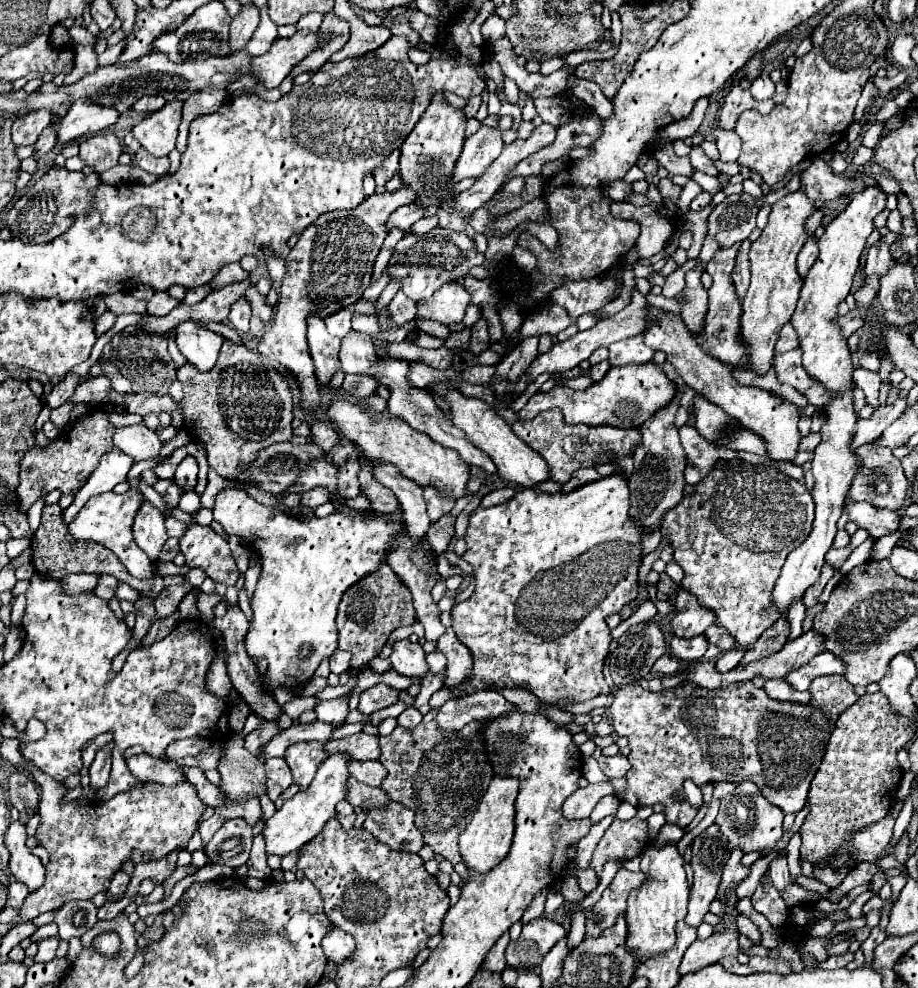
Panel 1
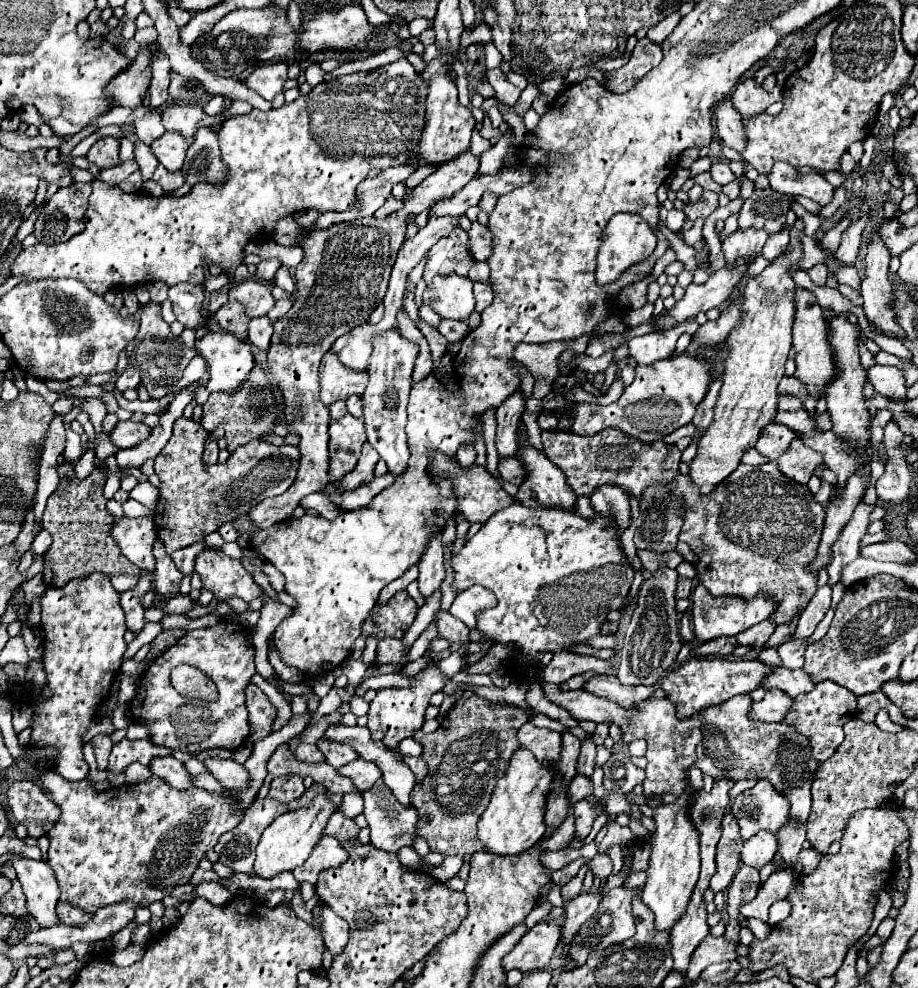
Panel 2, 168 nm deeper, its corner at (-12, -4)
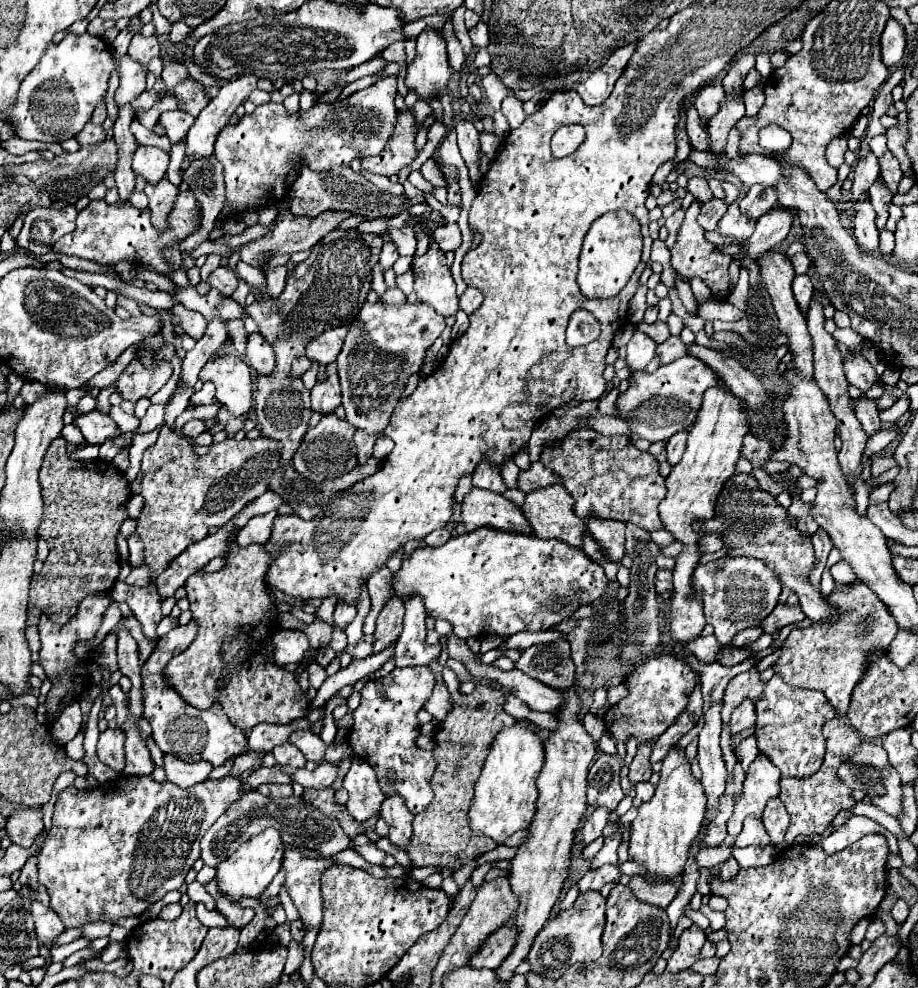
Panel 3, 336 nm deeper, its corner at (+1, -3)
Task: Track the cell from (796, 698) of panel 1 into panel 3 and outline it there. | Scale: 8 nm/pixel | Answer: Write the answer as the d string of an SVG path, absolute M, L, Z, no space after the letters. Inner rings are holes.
M745 699L733 713L729 719L729 733L737 735L739 731L745 731L749 727L755 725L755 703Z

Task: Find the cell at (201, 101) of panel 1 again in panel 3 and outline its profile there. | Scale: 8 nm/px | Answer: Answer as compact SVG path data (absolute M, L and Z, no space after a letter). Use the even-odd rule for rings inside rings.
M203 157L199 161L193 161L181 177L189 185L197 201L203 205L201 228L180 243L180 251L190 256L196 247L208 240L209 233L215 225L215 219L219 217L225 205L223 165L215 157L207 157L207 159Z

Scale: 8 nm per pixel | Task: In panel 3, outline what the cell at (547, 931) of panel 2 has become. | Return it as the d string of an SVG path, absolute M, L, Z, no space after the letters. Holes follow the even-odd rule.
M503 925L501 929L493 931L493 935L487 937L485 945L473 953L473 961L469 961L469 967L473 969L497 969L503 959L511 953L517 941L517 931L509 925Z

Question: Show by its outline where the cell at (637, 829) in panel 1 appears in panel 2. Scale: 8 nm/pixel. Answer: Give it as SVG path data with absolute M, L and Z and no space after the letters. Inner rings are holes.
M612 822L612 824L608 826L608 832L606 832L604 840L598 844L598 850L600 850L600 852L606 852L606 850L612 848L614 844L622 846L622 844L628 842L628 840L638 840L638 838L632 834L632 830L630 830L628 826L618 826L618 824Z

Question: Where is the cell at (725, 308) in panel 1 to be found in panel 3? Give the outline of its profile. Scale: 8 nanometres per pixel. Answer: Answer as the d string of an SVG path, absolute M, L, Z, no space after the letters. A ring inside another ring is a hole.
M741 187L741 193L739 197L729 205L727 213L723 215L723 219L719 221L719 233L725 233L729 237L735 237L735 239L747 239L753 229L755 229L755 221L751 217L745 217L741 211L739 211L739 201L741 197L747 193L745 187Z

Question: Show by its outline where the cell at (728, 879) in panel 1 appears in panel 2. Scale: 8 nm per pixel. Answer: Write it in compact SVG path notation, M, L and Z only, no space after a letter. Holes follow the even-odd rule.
M758 832L754 838L744 842L744 848L740 852L742 862L746 866L754 866L756 870L762 870L772 860L776 848L778 848L778 842L776 842L774 834Z

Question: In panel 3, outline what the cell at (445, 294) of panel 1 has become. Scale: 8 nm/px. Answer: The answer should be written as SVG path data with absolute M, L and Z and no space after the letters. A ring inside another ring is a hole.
M429 237L429 249L421 257L413 257L415 293L419 301L429 303L439 315L451 317L459 309L459 299L455 295L455 281L445 263L445 253Z

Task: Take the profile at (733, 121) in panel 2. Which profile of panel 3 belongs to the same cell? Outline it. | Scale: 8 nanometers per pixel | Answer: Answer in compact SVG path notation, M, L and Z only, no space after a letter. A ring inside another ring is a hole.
M713 81L705 87L701 87L701 91L697 93L695 97L695 109L699 111L699 115L705 115L705 117L713 117L719 109L719 101L723 99L725 91L723 91L723 85L721 81Z

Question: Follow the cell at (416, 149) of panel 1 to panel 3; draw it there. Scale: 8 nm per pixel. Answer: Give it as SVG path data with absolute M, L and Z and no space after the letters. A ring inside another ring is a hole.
M425 29L417 37L417 57L407 67L405 85L423 99L431 99L447 87L451 69L447 63L445 39L435 29Z

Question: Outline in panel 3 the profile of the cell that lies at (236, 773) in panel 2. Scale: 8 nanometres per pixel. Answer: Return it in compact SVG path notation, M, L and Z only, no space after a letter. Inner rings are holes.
M165 755L163 769L165 769L165 777L169 783L173 783L177 787L191 787L195 783L205 781L207 775L213 771L213 765L207 761L185 763L185 761L177 759L175 755Z

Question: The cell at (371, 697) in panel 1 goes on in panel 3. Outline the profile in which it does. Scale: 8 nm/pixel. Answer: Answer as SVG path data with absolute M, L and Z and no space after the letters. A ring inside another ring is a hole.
M397 667L387 677L369 681L361 695L361 705L353 711L353 727L349 731L349 745L357 759L373 765L377 781L385 797L401 795L411 813L421 813L433 799L431 777L437 761L433 751L421 751L415 739L421 733L417 713L425 707L435 685L433 671L429 667ZM393 773L393 781L387 775Z

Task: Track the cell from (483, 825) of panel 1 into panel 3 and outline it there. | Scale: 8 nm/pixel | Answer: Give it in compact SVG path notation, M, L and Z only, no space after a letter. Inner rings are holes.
M519 721L497 733L485 759L483 771L475 783L475 797L471 801L469 819L471 829L491 837L495 843L503 843L509 835L529 827L535 801L537 801L537 777L543 767L543 741L537 735L535 725L521 725Z

